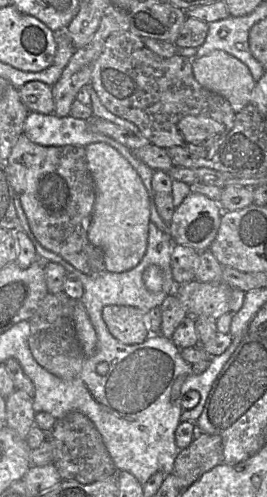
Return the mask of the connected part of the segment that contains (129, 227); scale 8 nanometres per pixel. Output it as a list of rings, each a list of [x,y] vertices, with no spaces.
[[[89,144],[85,147],[85,155],[95,186],[88,240],[101,250],[105,271],[128,271],[142,260],[146,252],[150,222],[148,193],[135,169],[109,144]]]

